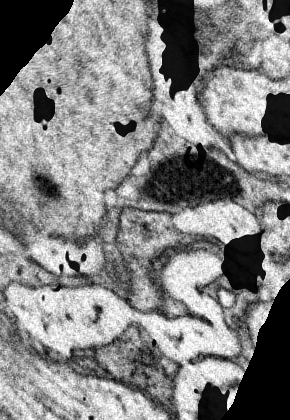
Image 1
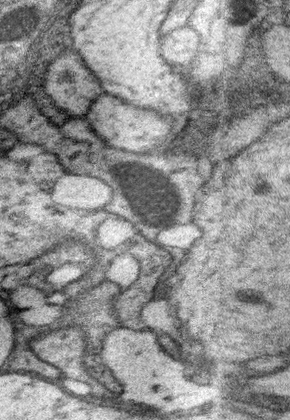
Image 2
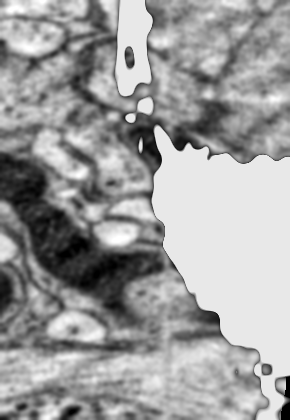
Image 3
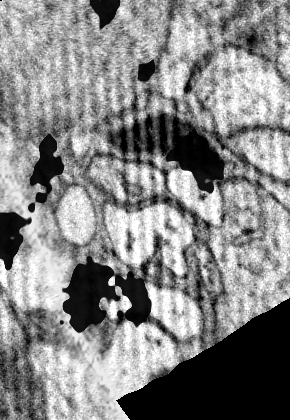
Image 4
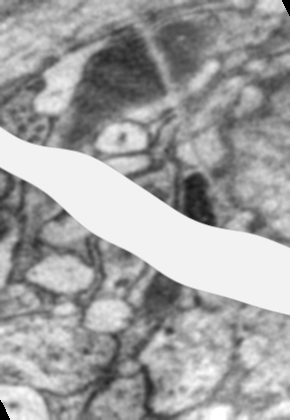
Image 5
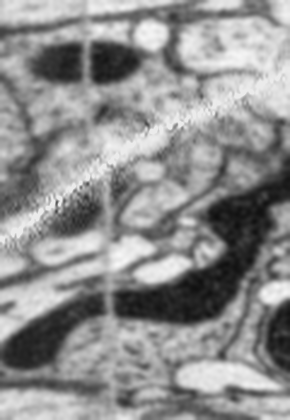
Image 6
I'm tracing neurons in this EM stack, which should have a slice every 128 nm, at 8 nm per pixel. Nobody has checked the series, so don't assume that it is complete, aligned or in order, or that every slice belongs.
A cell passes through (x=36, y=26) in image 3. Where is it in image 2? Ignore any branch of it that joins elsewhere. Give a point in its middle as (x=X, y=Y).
(x=124, y=128)

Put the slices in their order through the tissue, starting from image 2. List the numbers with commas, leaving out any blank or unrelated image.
2, 1, 4, 5, 3, 6

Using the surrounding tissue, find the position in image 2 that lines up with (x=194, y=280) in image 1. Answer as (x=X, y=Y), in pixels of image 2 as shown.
(x=78, y=263)

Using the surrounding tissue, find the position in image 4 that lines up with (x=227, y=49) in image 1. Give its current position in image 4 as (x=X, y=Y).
(x=245, y=31)

